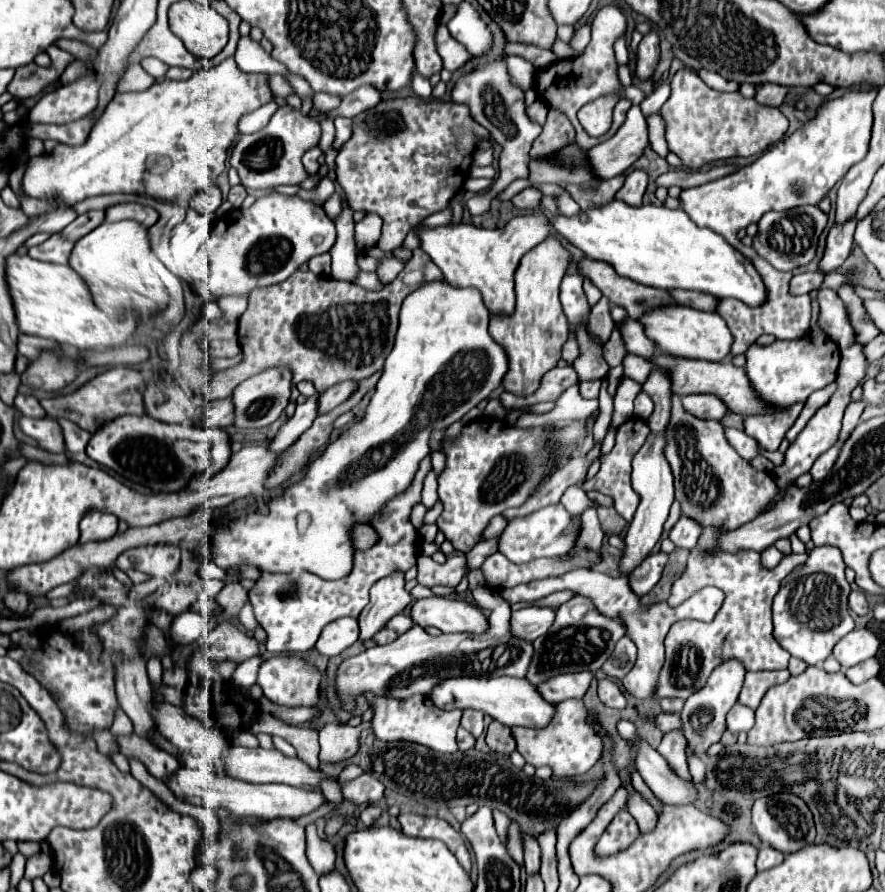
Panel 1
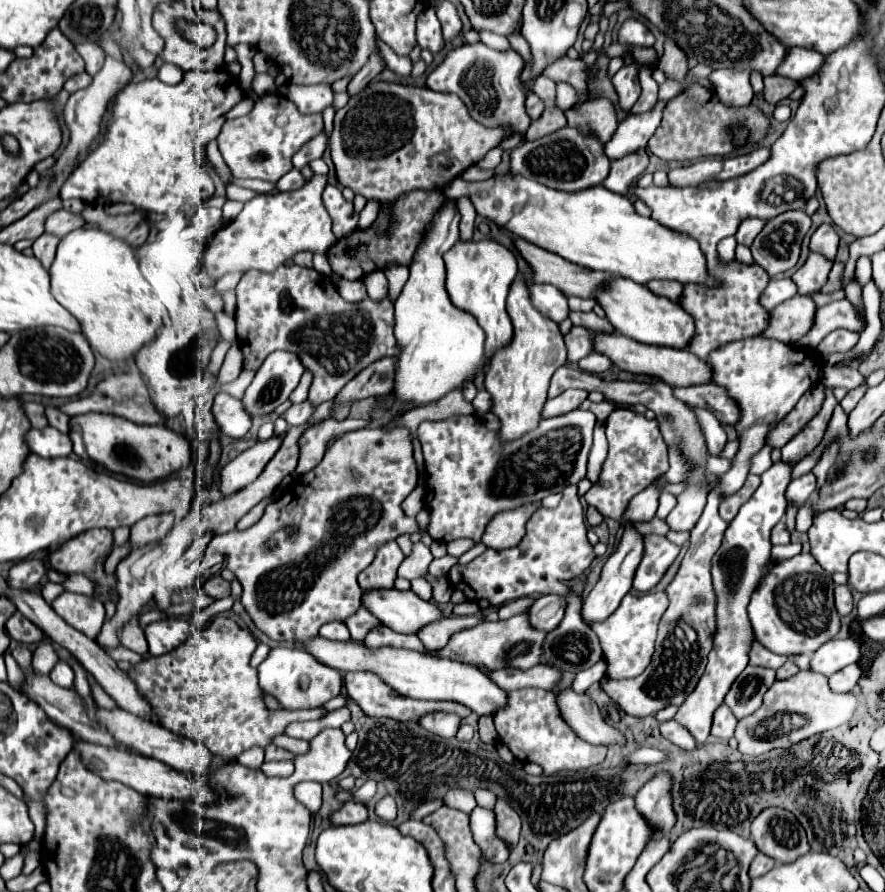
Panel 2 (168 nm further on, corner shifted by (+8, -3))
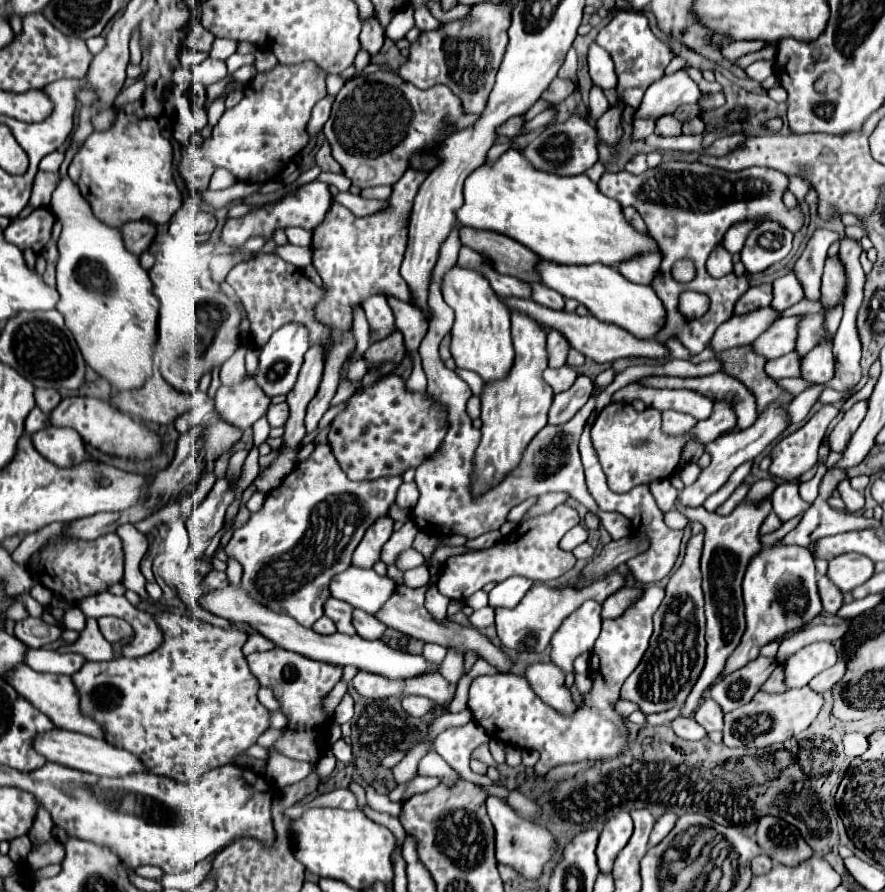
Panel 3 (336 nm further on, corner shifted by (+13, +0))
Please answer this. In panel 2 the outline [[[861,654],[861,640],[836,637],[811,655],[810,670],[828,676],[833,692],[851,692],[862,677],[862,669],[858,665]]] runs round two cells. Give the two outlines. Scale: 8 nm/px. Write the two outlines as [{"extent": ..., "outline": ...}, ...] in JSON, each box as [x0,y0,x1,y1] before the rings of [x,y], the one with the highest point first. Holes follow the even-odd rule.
[{"extent":[810,637,862,677],"outline":[[[847,637],[833,638],[822,644],[810,657],[810,670],[830,677],[831,675],[849,666],[856,664],[862,656],[861,640]]]},{"extent":[829,663,862,692],"outline":[[[858,663],[850,664],[829,677],[829,687],[833,692],[851,692],[861,677],[862,669]]]}]

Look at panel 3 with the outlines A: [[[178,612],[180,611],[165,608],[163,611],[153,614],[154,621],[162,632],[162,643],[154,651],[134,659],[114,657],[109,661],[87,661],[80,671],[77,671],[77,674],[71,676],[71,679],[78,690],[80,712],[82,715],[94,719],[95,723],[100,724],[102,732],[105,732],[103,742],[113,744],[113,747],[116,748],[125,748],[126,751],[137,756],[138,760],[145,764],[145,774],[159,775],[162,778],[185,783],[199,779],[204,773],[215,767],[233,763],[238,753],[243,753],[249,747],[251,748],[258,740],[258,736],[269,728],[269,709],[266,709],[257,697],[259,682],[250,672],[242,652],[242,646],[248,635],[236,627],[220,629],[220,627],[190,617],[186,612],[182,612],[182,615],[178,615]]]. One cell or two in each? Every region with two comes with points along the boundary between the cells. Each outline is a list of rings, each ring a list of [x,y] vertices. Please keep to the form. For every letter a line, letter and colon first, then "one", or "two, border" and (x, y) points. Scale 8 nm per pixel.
A: one

